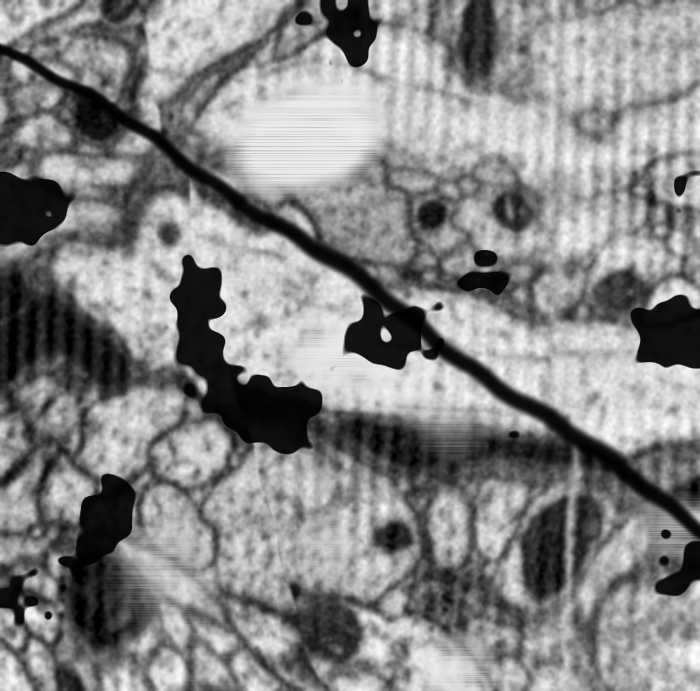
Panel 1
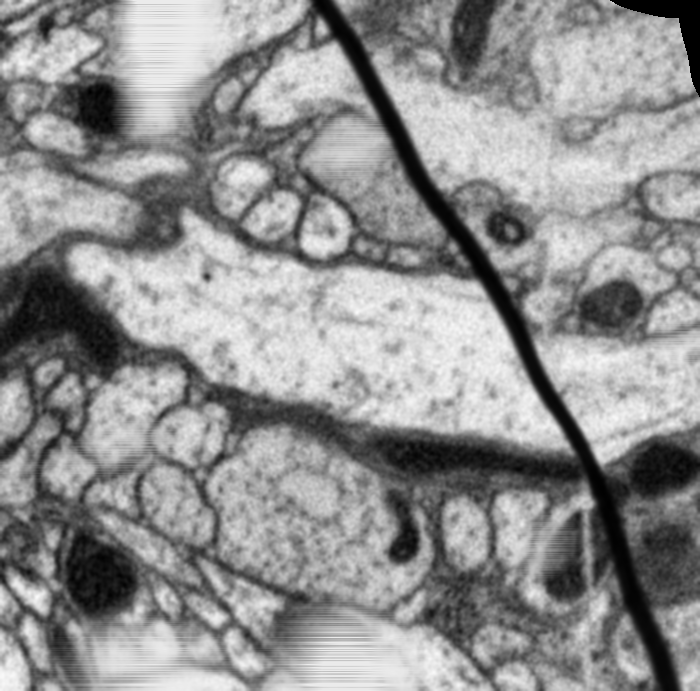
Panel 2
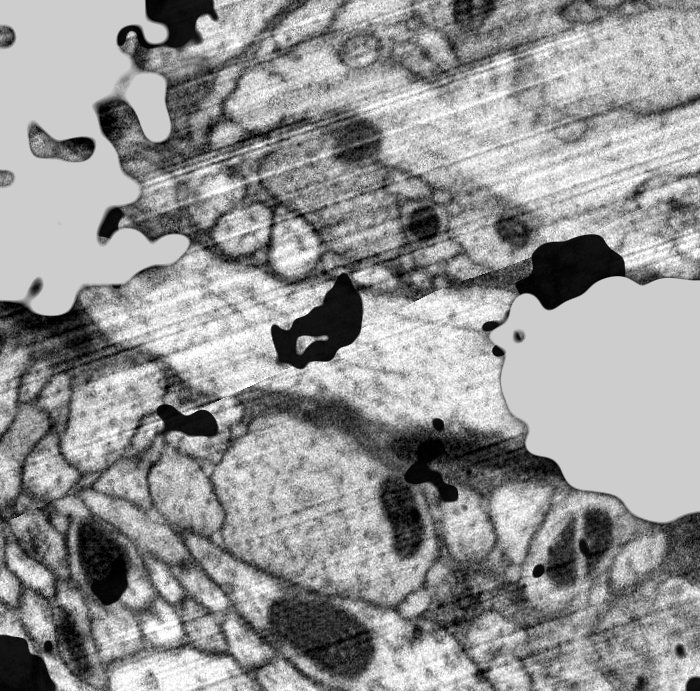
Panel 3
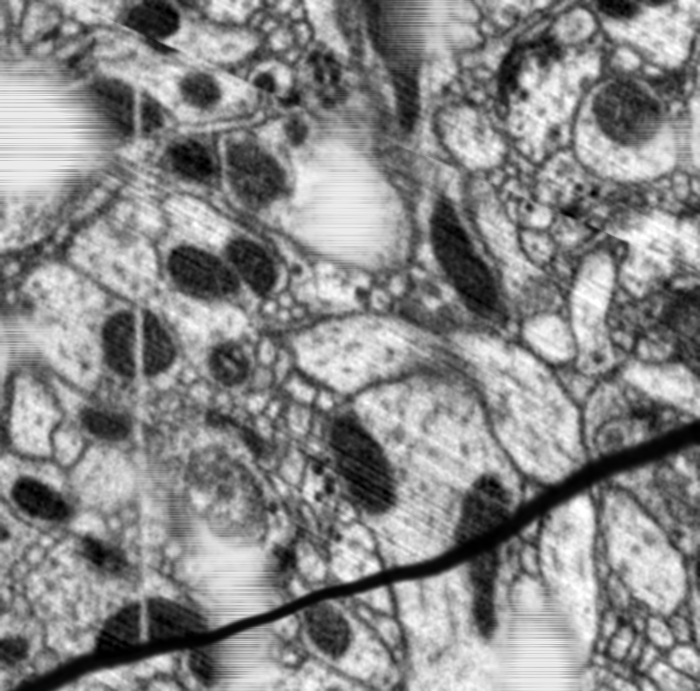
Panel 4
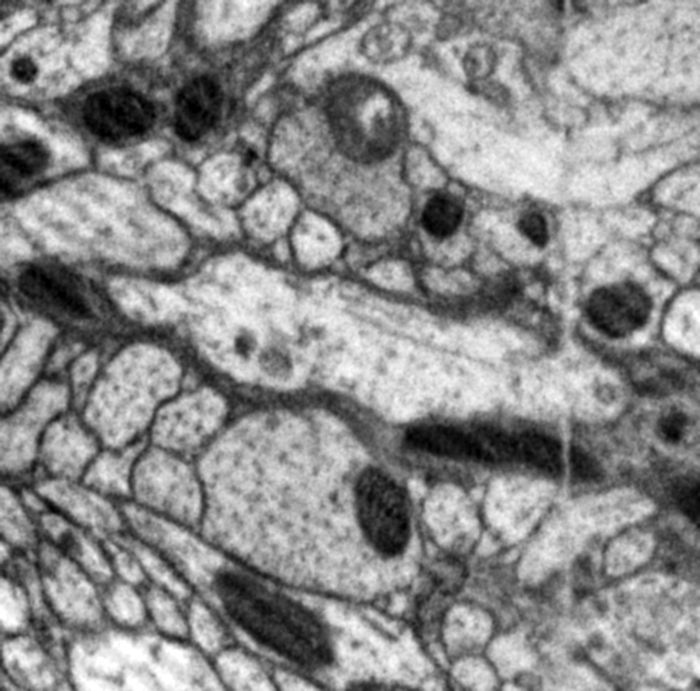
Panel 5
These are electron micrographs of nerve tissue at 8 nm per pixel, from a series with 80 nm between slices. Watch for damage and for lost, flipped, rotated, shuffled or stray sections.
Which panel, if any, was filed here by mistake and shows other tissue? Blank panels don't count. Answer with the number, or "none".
4

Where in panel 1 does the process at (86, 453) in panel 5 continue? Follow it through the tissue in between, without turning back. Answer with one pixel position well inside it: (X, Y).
(64, 492)

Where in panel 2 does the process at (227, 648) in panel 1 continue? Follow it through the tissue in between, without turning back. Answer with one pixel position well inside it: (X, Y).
(204, 607)

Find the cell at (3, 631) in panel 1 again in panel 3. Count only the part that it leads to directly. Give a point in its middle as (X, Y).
(3, 584)

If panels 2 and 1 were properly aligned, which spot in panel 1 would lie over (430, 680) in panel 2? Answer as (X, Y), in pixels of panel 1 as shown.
(419, 665)

